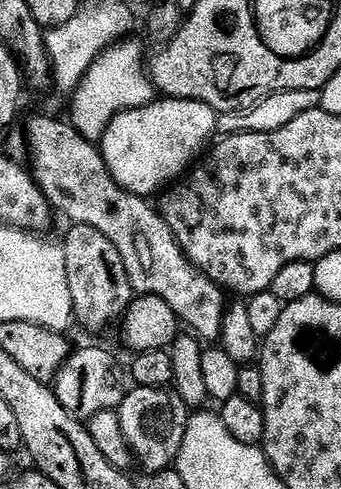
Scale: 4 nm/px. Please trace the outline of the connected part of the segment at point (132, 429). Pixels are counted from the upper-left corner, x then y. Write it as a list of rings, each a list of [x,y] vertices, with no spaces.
[[[133,386],[133,391],[129,390],[120,402],[118,416],[120,420],[121,433],[124,434],[128,448],[134,456],[135,462],[140,462],[148,470],[148,473],[157,471],[167,471],[176,462],[176,455],[180,452],[180,442],[184,436],[185,416],[176,412],[178,400],[171,390],[163,387],[142,387]]]

